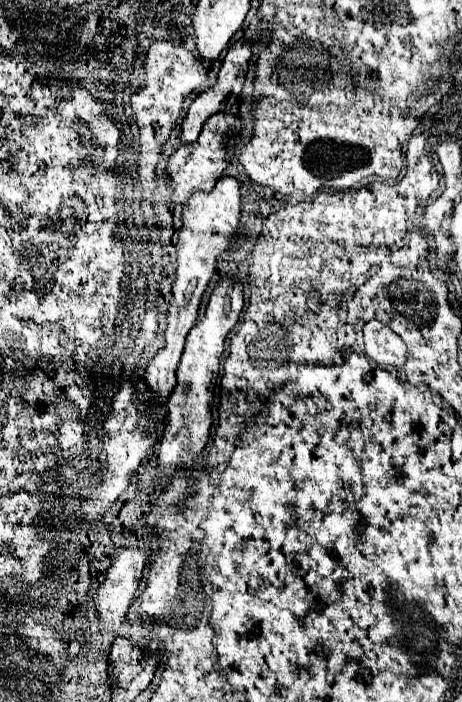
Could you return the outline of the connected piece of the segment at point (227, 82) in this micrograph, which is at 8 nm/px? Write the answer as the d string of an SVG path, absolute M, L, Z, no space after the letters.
M237 40L237 42L231 44L227 56L225 56L223 62L221 62L221 70L219 70L217 84L215 84L213 88L205 90L203 94L199 94L199 96L193 100L193 104L191 104L191 108L189 108L187 116L185 116L185 120L183 120L183 124L181 124L181 140L183 140L183 142L193 142L193 140L197 140L197 136L199 136L199 132L201 132L201 126L203 126L203 122L205 122L209 116L213 116L213 114L217 114L217 112L229 112L229 110L233 108L233 104L239 100L239 94L241 94L243 84L245 84L245 74L247 74L247 68L249 68L249 60L251 60L251 56L253 56L253 46L255 46L255 44L253 44L251 40Z

